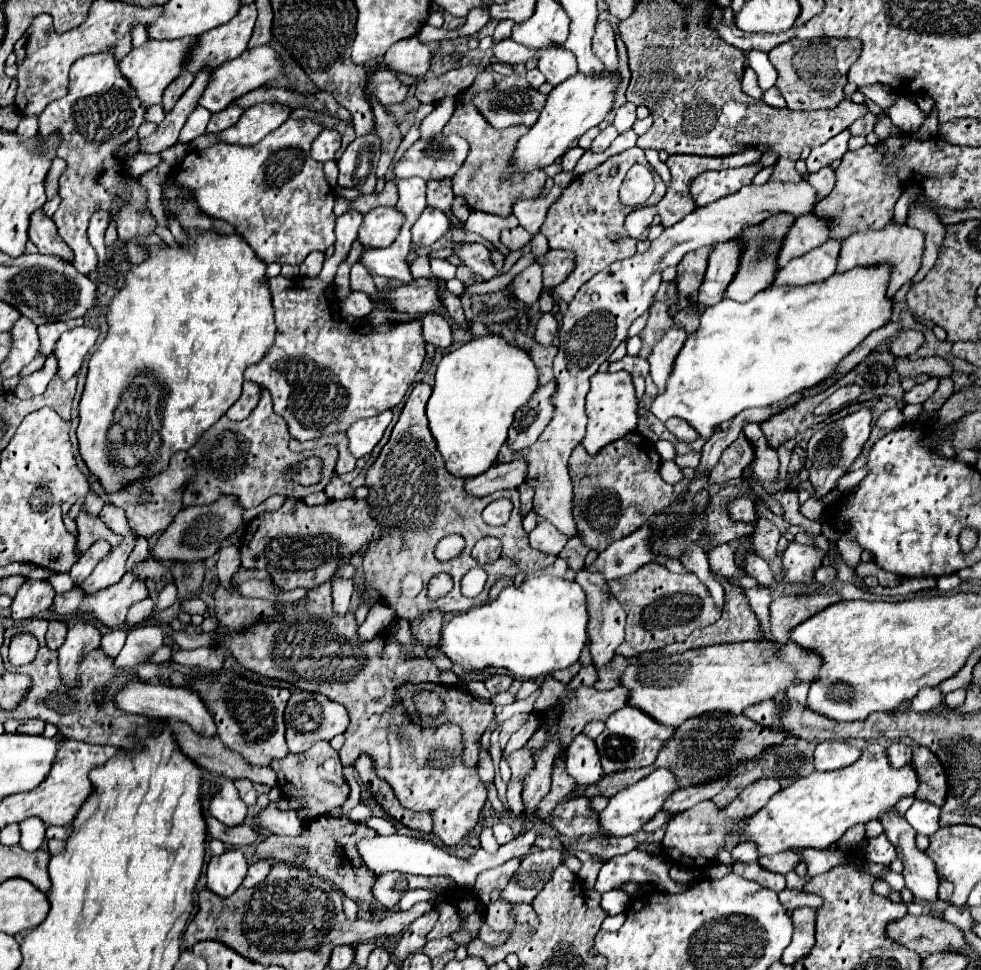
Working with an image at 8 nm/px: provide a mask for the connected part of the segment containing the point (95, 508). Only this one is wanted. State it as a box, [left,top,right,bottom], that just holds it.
[85,492,105,514]

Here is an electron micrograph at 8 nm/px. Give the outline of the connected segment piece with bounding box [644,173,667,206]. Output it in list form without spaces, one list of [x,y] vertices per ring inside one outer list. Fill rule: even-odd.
[[[657,173],[654,174],[654,180],[655,180],[654,191],[644,205],[651,205],[651,206],[656,205],[662,200],[662,198],[666,194],[667,187]]]

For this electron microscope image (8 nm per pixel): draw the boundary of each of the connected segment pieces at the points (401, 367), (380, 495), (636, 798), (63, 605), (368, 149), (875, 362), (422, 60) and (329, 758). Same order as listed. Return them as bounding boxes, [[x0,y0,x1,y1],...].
[[245,210,425,440],[363,382,555,620],[599,768,677,838],[51,572,149,630],[337,134,381,194],[833,350,903,400],[383,36,431,76],[269,742,349,818]]

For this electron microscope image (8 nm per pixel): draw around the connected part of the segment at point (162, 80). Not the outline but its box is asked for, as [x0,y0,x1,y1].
[119,38,193,108]

